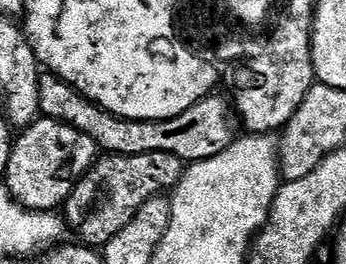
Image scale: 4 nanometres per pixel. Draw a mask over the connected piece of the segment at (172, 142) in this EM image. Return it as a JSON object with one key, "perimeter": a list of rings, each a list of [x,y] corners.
{"perimeter":[[[44,71],[39,77],[39,110],[46,119],[73,126],[73,130],[81,130],[81,134],[89,134],[89,138],[93,138],[100,150],[112,156],[160,152],[173,154],[184,162],[194,162],[213,158],[213,154],[221,154],[221,150],[225,150],[237,139],[232,105],[228,101],[226,104],[219,94],[206,96],[189,110],[168,120],[122,120],[121,117],[98,108],[76,88],[66,84],[60,76]]]}

